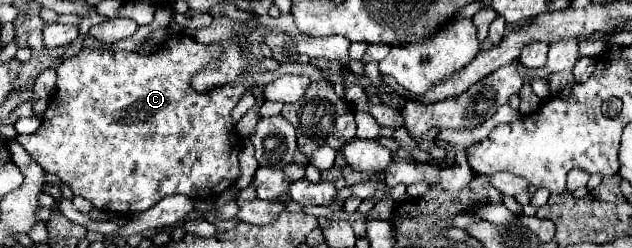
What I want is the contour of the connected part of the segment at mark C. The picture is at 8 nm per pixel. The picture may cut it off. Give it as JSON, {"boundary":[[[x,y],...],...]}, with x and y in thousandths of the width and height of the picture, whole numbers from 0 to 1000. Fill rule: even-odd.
{"boundary":[[[296,137],[267,145],[258,177],[252,177],[245,194],[245,210],[229,218],[229,226],[214,218],[214,210],[195,210],[195,202],[141,202],[141,194],[134,194],[119,234],[103,242],[90,266],[90,355],[87,355],[84,387],[78,395],[74,444],[68,452],[65,516],[55,540],[46,540],[46,548],[30,540],[27,573],[46,613],[46,629],[71,694],[93,710],[97,734],[112,758],[116,790],[128,790],[128,798],[141,806],[157,847],[172,847],[172,855],[185,855],[185,863],[217,863],[217,855],[242,839],[252,806],[258,806],[261,790],[274,790],[274,782],[290,782],[290,790],[302,790],[302,798],[347,782],[347,774],[366,758],[378,718],[375,621],[381,605],[381,565],[378,565],[378,548],[372,532],[372,508],[366,492],[366,444],[375,427],[378,395],[388,379],[394,331],[388,315],[378,315],[366,347],[353,347],[353,355],[343,355],[340,371],[328,371],[328,379],[312,379],[299,347],[299,323],[312,282],[318,282],[328,250],[334,250],[337,226],[340,226],[337,185],[318,185],[315,169],[302,161]]]}

